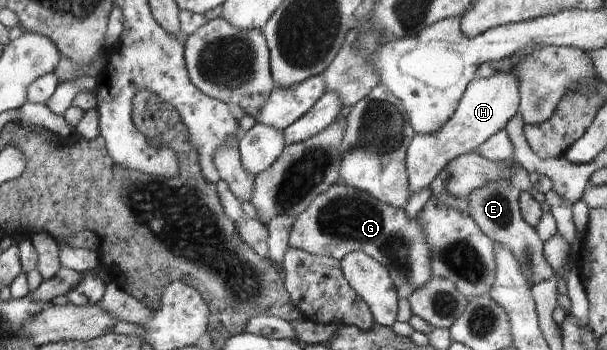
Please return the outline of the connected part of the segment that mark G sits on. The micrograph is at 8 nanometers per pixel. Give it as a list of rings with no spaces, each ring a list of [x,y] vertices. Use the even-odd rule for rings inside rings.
[[[343,183],[332,185],[309,205],[306,211],[293,218],[288,238],[291,248],[302,250],[316,256],[326,256],[340,261],[350,252],[360,250],[378,263],[381,263],[392,275],[398,298],[409,298],[413,291],[424,287],[433,277],[430,271],[430,254],[424,230],[417,219],[409,220],[403,208],[386,205],[374,199],[366,192],[346,187]]]

